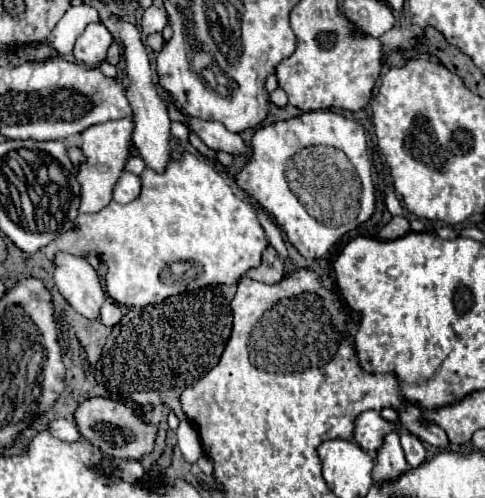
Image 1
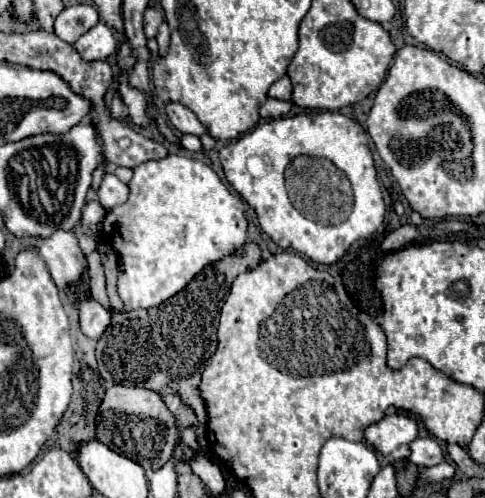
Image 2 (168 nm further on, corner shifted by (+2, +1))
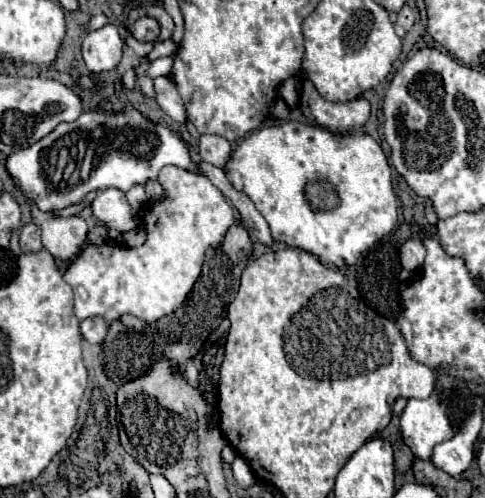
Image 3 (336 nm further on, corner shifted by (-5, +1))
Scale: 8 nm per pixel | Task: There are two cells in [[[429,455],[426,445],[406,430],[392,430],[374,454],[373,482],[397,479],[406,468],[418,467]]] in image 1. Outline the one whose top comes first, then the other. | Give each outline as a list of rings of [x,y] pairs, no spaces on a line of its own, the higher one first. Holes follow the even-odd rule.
[[[392,430],[382,439],[374,454],[373,482],[397,479],[409,468],[399,439],[400,431]]]
[[[400,430],[399,439],[408,466],[418,467],[422,461],[425,461],[429,455],[429,449],[418,437],[409,431]]]

